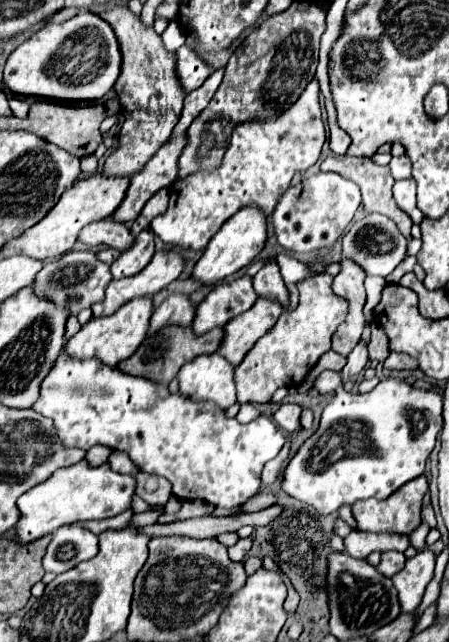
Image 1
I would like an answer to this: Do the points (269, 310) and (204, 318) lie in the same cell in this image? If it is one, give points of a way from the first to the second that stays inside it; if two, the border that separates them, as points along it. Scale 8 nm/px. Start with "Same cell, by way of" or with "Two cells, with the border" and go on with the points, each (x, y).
Two cells, with the border (222, 328), (233, 317), (237, 317), (237, 315), (250, 309), (258, 298)

